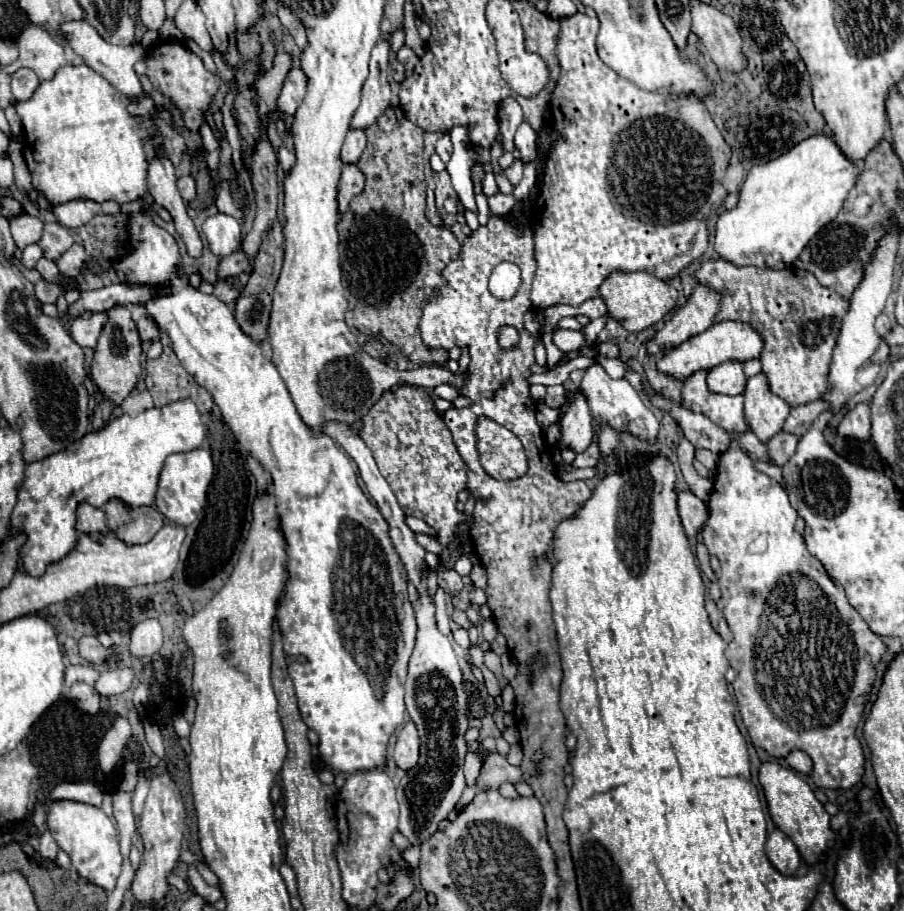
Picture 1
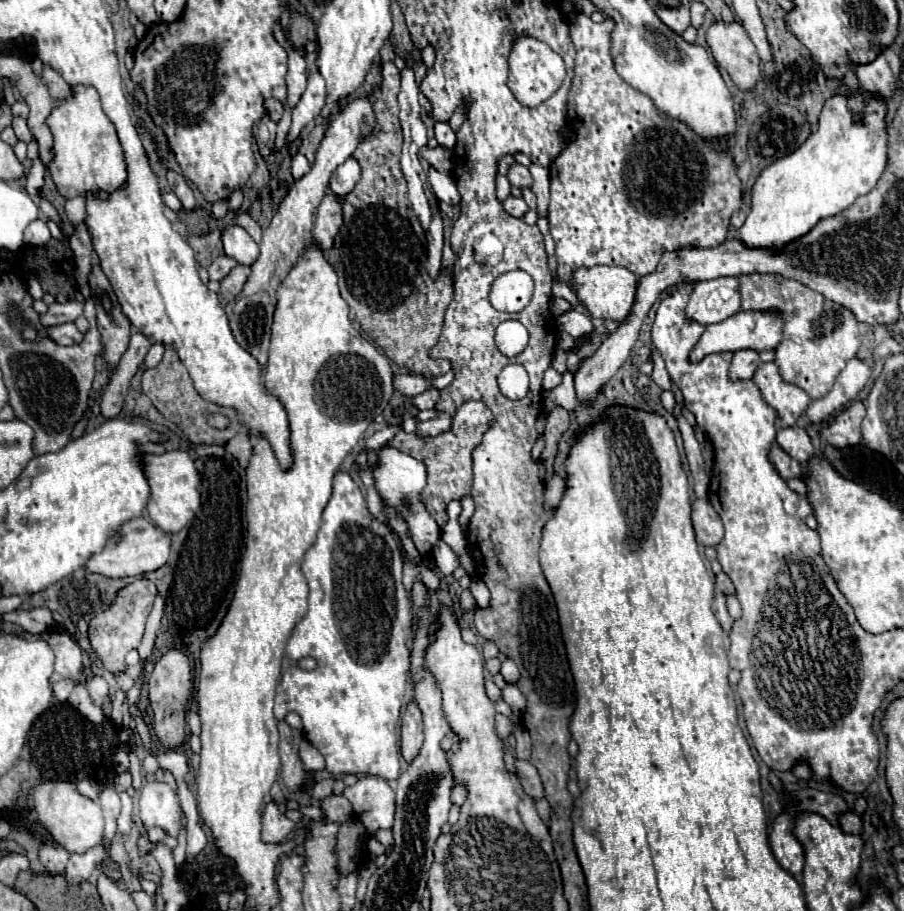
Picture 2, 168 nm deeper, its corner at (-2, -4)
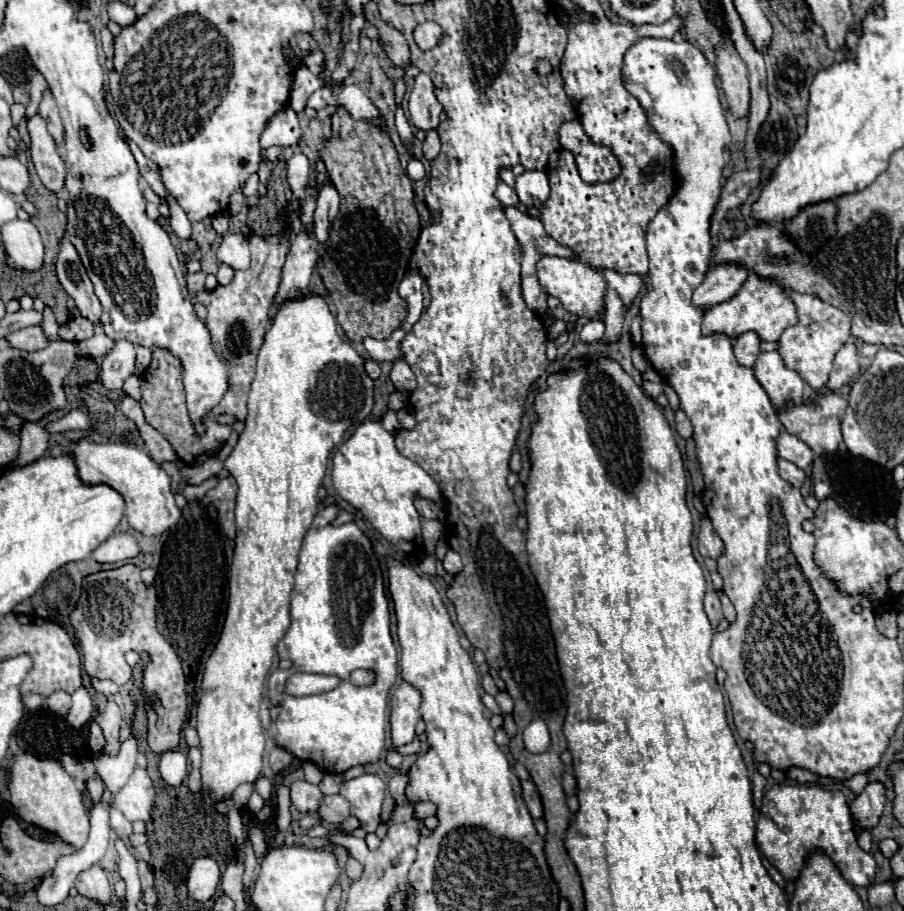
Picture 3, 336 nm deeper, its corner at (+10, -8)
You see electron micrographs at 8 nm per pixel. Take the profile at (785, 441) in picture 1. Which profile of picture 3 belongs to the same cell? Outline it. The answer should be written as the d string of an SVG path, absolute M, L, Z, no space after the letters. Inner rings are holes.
M785 430L781 432L781 436L777 440L777 450L779 450L781 458L797 464L803 470L809 468L813 464L813 460L815 460L813 450L805 442L801 442L797 436L793 436L793 434L785 432Z

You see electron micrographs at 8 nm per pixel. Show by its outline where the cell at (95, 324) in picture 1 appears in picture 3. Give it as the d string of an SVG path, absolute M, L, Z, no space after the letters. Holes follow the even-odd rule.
M27 326L27 328L21 328L17 332L9 332L5 336L5 340L9 342L11 348L19 348L19 350L27 350L27 352L41 350L49 344L39 326Z

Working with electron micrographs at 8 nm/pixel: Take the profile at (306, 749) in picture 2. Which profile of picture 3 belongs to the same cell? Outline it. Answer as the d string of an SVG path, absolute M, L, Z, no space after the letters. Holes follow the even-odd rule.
M303 762L303 772L305 772L305 780L311 784L319 784L323 778L323 770L317 768L313 762Z

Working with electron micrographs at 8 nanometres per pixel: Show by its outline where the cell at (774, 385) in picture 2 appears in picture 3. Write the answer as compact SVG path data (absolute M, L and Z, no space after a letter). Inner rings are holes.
M779 350L761 352L753 370L775 408L781 404L781 400L801 400L805 382L795 370L785 366Z

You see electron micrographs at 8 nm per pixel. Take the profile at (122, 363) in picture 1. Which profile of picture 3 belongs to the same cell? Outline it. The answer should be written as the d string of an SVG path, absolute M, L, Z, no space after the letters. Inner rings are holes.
M65 236L61 240L61 250L57 256L57 278L61 282L61 286L65 288L65 292L75 300L79 312L89 318L95 326L99 324L101 318L101 302L93 292L93 284L77 256L75 246L69 242L69 238Z

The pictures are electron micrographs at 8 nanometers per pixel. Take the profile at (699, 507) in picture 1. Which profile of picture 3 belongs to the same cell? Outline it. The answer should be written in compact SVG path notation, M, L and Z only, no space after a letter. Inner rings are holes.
M703 516L703 522L701 522L701 530L699 530L699 538L697 540L699 540L699 552L705 558L717 560L723 554L723 550L725 550L723 540L715 534L715 530L713 530L713 526L711 526L711 522L709 522L707 516Z

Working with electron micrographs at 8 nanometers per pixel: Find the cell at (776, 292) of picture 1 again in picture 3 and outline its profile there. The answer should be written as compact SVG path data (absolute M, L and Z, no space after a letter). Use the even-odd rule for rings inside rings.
M793 290L787 294L793 298L793 302L797 306L799 322L795 326L789 326L783 332L783 336L779 338L779 352L785 360L785 364L789 364L789 368L799 372L801 378L813 390L819 390L829 380L829 372L833 368L833 356L837 354L841 344L845 344L845 340L851 338L851 316L841 312L839 308L819 300L817 296L799 294Z

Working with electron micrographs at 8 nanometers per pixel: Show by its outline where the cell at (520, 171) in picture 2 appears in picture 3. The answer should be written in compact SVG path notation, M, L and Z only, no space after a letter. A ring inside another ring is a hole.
M531 170L517 176L515 192L525 206L541 208L549 198L549 176L545 170Z

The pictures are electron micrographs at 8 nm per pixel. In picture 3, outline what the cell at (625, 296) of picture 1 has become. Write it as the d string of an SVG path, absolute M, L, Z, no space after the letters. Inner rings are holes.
M543 256L535 264L535 270L537 270L537 278L541 282L541 288L547 294L559 298L567 312L571 312L575 316L585 316L585 318L595 318L603 312L605 280L601 280L601 274L595 272L591 266L577 262L577 260L559 258L559 256Z

